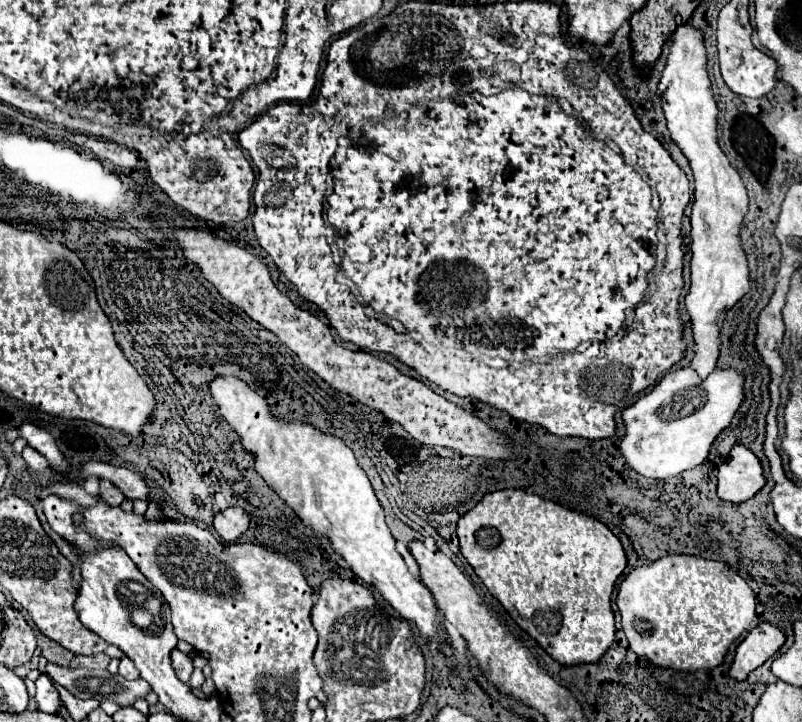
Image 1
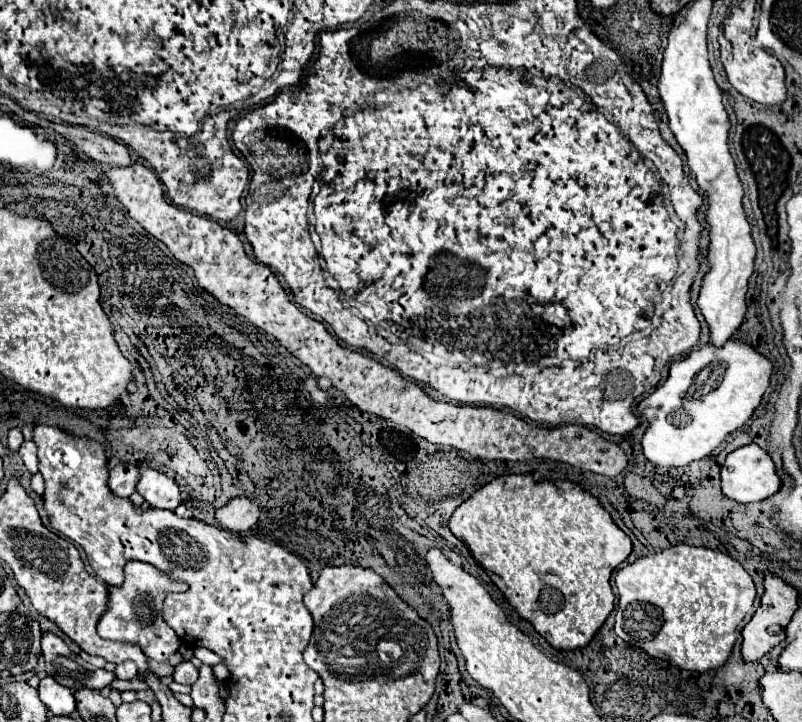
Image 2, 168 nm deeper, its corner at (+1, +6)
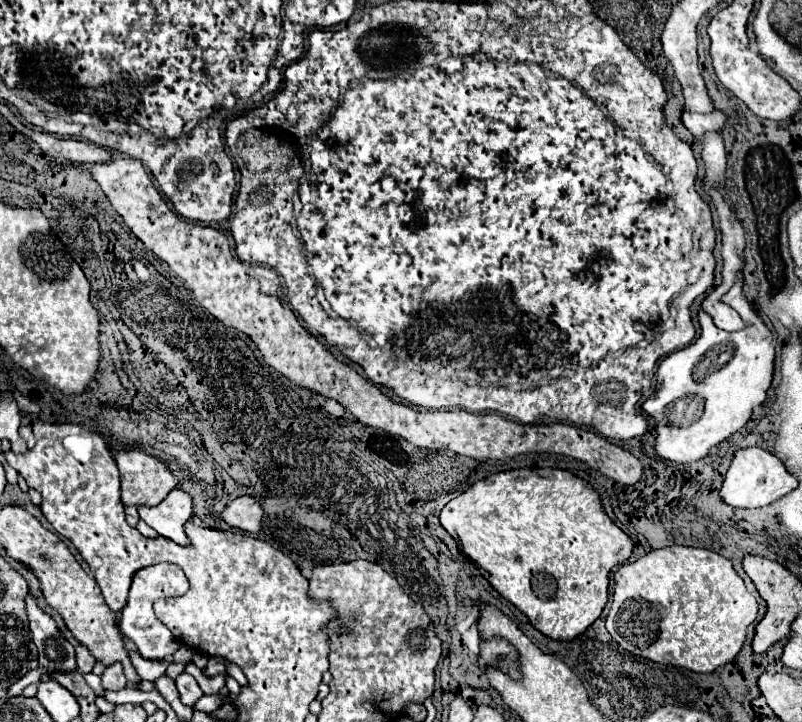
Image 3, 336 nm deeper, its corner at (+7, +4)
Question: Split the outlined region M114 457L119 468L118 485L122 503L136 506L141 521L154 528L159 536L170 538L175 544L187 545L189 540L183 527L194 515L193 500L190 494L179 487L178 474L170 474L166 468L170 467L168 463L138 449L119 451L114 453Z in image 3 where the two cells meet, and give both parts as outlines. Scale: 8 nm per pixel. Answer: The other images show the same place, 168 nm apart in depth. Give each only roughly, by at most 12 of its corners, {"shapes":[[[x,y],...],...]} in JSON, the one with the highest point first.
{"shapes":[[[135,449],[114,453],[125,505],[161,503],[179,487],[168,463]],[[180,487],[154,507],[137,506],[141,521],[175,544],[189,543],[183,527],[194,515]]]}

